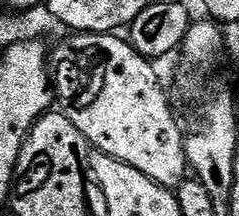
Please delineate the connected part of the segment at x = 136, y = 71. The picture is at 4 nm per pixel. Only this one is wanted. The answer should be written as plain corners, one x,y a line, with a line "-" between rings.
80,33
59,47
58,53
51,52
48,68
52,74
52,93
57,108
77,129
97,152
108,155
128,167
136,167
140,175
148,175
158,185
171,191
188,177
186,163
186,143
184,129
178,126
170,101
162,90
162,81
147,58
134,50
129,40
114,33

